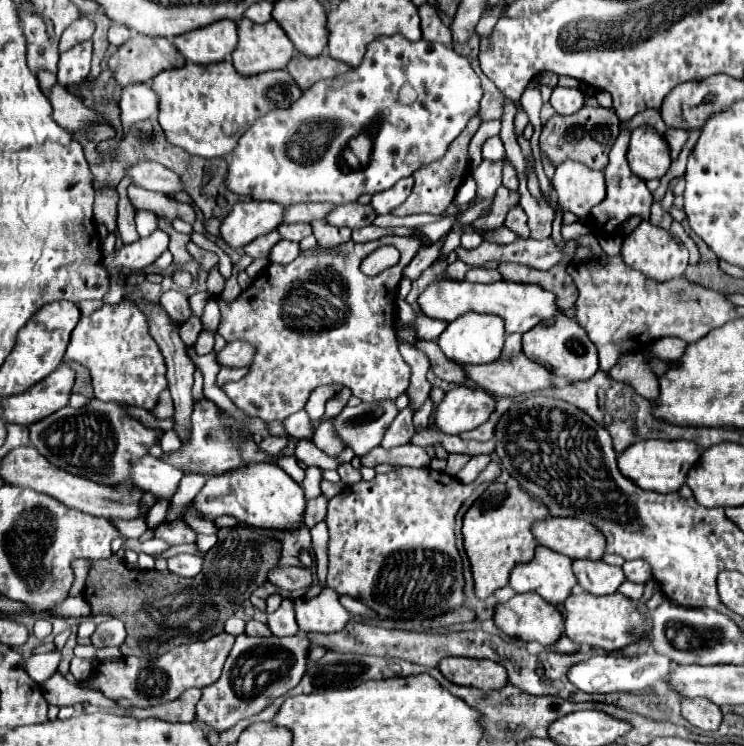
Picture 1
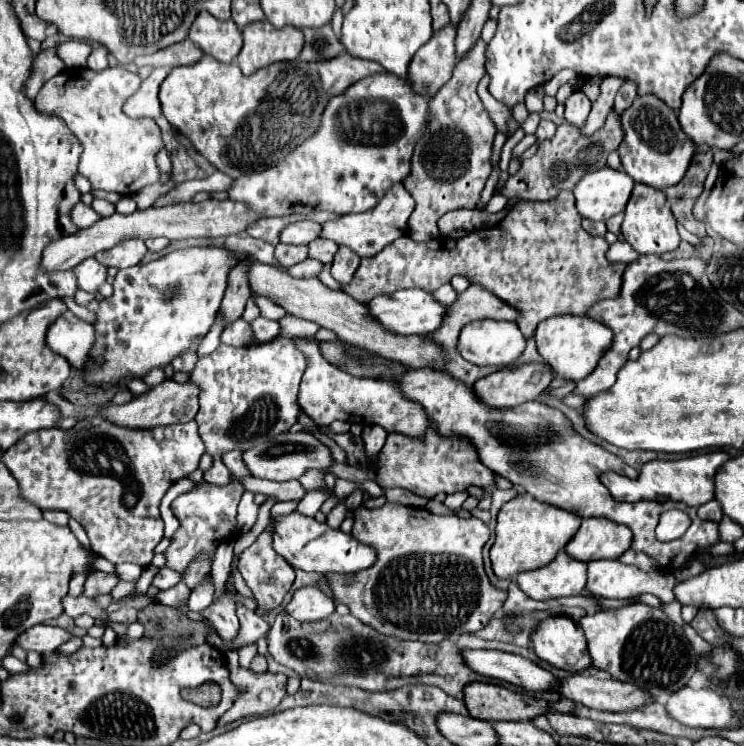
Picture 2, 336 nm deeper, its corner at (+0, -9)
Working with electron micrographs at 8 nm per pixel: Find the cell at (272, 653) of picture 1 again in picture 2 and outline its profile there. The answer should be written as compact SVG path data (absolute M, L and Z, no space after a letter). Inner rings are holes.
M230 650L228 670L232 684L242 690L232 704L232 708L218 720L218 724L228 724L246 716L262 716L272 712L280 700L286 696L286 676L274 672L254 672L238 664L238 652Z

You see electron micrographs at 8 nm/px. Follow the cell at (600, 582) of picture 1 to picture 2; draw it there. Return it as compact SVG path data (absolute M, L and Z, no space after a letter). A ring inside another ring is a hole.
M590 560L586 590L598 598L632 598L644 592L658 596L662 602L676 602L674 586L678 584L674 574L660 574L660 570L642 572L636 566L624 566L618 560Z

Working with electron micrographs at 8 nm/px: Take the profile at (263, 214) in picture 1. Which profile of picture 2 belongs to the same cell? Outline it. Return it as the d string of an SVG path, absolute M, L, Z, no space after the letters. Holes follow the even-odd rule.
M200 246L174 250L160 260L120 270L112 284L114 294L110 298L104 298L100 302L100 310L96 312L96 354L104 354L104 366L100 366L100 370L86 370L86 380L96 386L116 386L124 380L126 374L142 378L150 368L162 368L164 364L168 364L176 354L192 344L192 338L204 336L210 330L226 290L228 272L234 266L236 256L230 248Z

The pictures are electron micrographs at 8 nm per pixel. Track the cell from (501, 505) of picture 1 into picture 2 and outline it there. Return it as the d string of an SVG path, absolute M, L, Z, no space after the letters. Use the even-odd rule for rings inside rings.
M522 494L508 500L500 508L496 540L490 548L490 560L496 578L514 578L518 572L542 568L564 548L570 536L580 528L580 522L582 518L576 518L576 514L568 514L566 510L560 510L552 504L538 502L530 494Z

